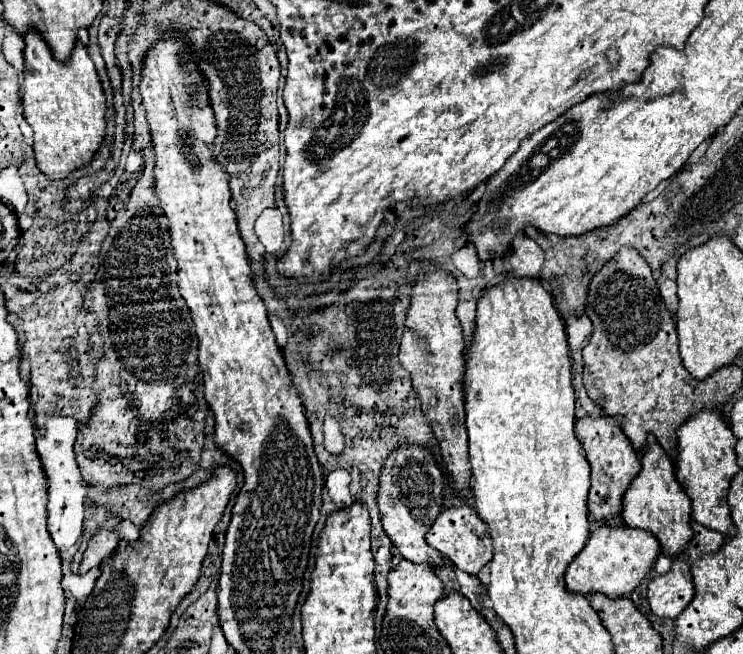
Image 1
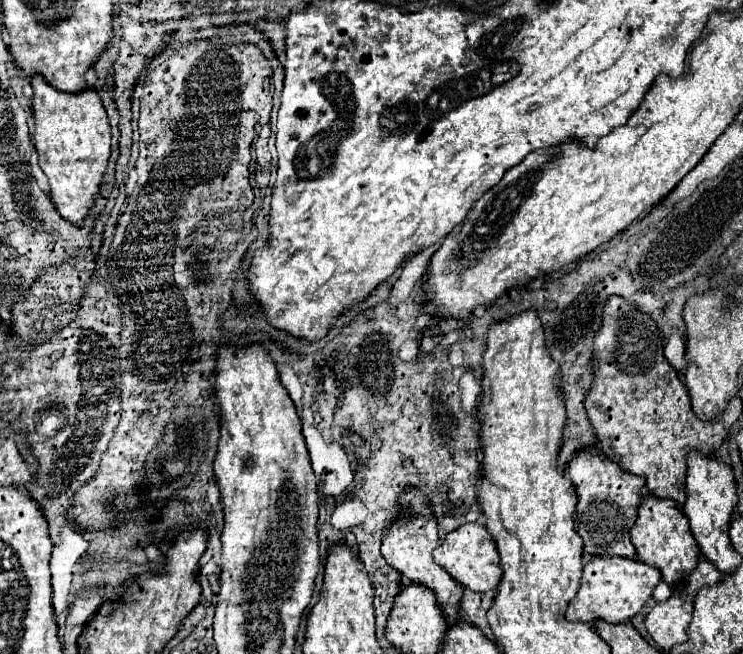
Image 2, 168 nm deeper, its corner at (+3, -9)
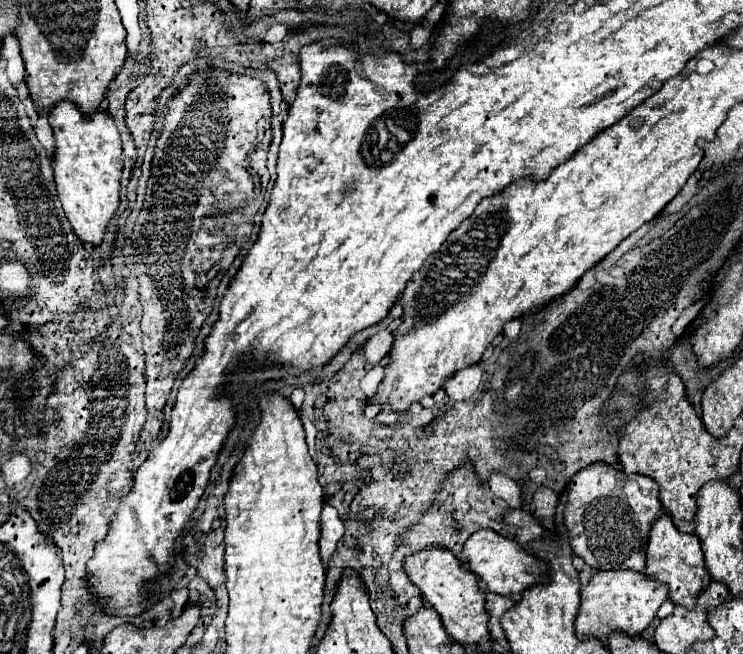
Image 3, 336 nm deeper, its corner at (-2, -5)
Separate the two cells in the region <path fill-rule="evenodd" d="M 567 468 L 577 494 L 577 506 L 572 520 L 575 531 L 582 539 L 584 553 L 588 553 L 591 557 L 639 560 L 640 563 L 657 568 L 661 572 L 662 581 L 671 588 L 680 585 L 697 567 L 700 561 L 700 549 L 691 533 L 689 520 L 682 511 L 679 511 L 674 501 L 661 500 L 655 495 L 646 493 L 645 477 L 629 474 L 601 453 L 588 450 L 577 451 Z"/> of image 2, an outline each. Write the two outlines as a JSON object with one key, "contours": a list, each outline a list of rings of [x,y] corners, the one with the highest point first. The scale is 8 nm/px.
{"contours":[[[[588,450],[577,451],[567,468],[577,494],[577,506],[572,520],[575,531],[582,539],[584,553],[591,557],[636,559],[630,532],[646,493],[645,477],[629,474],[601,453]]],[[[645,493],[630,537],[635,546],[636,560],[657,568],[661,572],[662,581],[671,588],[680,585],[700,561],[700,549],[691,533],[689,520],[672,500],[661,500],[655,495]]]]}

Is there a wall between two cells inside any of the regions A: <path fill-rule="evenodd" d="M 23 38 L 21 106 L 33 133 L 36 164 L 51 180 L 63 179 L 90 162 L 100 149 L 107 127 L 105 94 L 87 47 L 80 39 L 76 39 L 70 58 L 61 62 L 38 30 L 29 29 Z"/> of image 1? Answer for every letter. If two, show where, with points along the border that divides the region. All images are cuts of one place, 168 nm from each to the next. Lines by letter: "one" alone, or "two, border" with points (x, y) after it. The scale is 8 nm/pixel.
A: one

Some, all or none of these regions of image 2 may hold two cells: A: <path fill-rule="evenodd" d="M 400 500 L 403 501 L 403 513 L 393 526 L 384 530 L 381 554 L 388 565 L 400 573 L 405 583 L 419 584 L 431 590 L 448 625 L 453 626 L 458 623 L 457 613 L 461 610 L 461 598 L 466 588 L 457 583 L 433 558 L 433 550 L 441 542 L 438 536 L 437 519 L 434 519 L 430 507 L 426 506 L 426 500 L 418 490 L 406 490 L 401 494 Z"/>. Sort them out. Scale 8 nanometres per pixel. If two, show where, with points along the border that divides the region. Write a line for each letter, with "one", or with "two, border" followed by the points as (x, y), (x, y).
A: one

